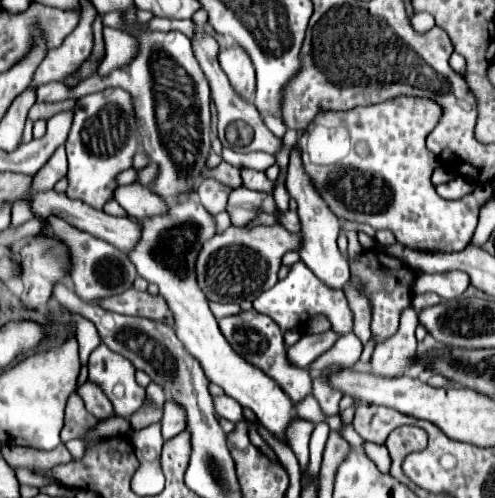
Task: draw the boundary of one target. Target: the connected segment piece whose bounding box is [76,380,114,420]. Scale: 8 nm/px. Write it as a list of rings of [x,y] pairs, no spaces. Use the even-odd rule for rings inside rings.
[[[86,380],[78,390],[80,398],[84,400],[86,404],[86,410],[90,414],[94,414],[98,420],[108,420],[114,416],[114,410],[112,410],[112,404],[110,400],[106,400],[106,394],[102,392],[102,388],[98,388],[98,384]]]

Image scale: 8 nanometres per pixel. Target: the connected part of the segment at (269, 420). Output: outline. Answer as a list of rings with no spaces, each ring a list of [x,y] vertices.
[[[182,200],[182,204],[172,206],[168,214],[146,218],[142,222],[142,240],[132,252],[128,252],[128,256],[142,278],[158,284],[162,296],[166,298],[174,314],[176,336],[182,340],[184,348],[194,358],[198,358],[208,380],[218,384],[228,396],[238,400],[242,406],[252,408],[258,420],[272,434],[286,440],[284,430],[296,416],[292,400],[282,392],[282,388],[274,380],[270,380],[270,376],[266,376],[258,366],[246,362],[230,348],[230,344],[226,342],[226,338],[218,328],[214,314],[208,308],[206,296],[198,288],[194,262],[202,242],[206,242],[214,234],[216,234],[216,222],[210,216],[210,212],[206,212],[202,204],[198,204],[196,200]]]

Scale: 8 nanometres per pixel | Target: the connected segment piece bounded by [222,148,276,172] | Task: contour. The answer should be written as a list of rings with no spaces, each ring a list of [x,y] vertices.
[[[224,148],[222,150],[222,158],[234,166],[246,166],[246,168],[254,168],[254,170],[260,170],[264,172],[268,166],[276,164],[276,158],[272,154],[266,154],[266,152],[250,152],[250,154],[240,154],[240,152],[234,152],[230,148]]]

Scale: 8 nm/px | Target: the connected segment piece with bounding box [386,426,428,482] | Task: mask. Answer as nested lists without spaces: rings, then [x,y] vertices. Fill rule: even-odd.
[[[400,426],[400,428],[396,428],[386,440],[386,446],[388,446],[390,454],[392,454],[390,474],[396,476],[400,482],[408,480],[404,476],[404,472],[402,472],[402,460],[406,458],[406,454],[424,450],[426,442],[428,442],[428,434],[422,428],[417,426]]]

